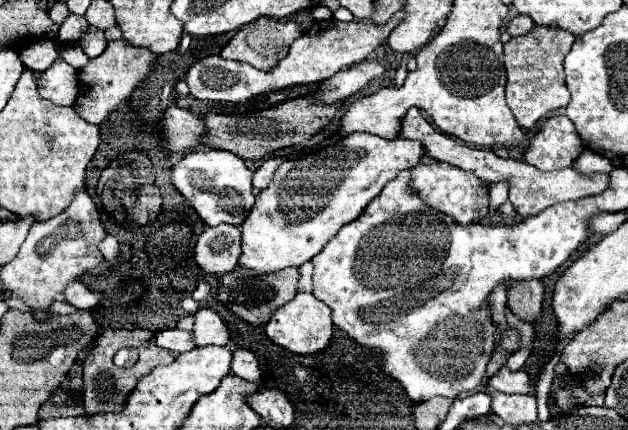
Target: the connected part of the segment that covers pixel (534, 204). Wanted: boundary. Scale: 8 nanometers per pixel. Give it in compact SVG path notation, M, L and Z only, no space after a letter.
M410 108L406 112L406 116L402 118L402 126L400 126L400 134L402 140L420 140L426 154L454 164L458 168L464 170L472 170L476 172L482 180L486 180L488 184L500 182L500 180L508 180L510 182L510 202L514 204L514 210L520 214L520 218L526 216L534 216L538 212L542 212L548 206L554 206L558 202L566 202L566 200L580 200L586 196L596 196L602 194L608 186L610 186L610 176L608 174L580 174L574 168L562 168L556 172L542 172L536 166L518 162L518 160L504 160L498 154L494 154L492 150L482 150L482 148L472 148L456 138L450 138L446 134L440 134L432 124L428 124L422 118L422 112L418 108Z

